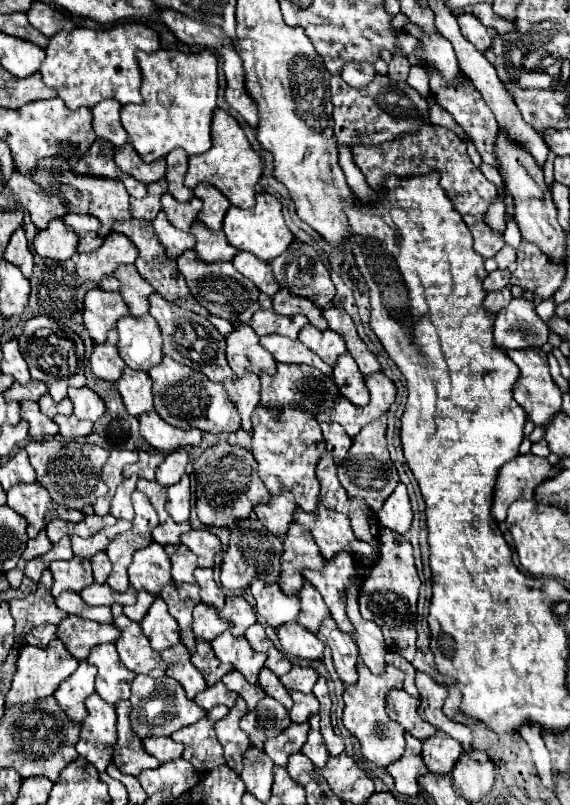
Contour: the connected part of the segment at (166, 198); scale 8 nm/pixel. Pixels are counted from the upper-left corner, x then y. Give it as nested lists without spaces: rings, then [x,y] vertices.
[[[169,192],[163,194],[161,204],[163,204],[163,212],[167,214],[167,220],[183,232],[189,232],[191,224],[195,222],[195,218],[201,210],[201,200],[199,198],[191,198],[189,202],[177,202]]]

